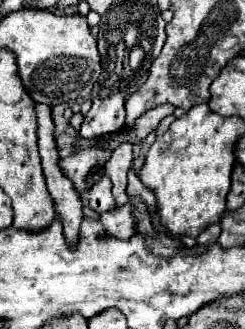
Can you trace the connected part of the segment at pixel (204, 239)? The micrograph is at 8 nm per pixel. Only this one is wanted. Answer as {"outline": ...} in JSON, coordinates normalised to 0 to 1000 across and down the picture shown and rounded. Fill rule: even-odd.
{"outline":[[[886,678],[886,684],[853,684],[804,723],[800,736],[808,745],[841,748],[869,733],[886,733],[886,720],[894,720],[894,708],[902,708],[902,684]]]}

